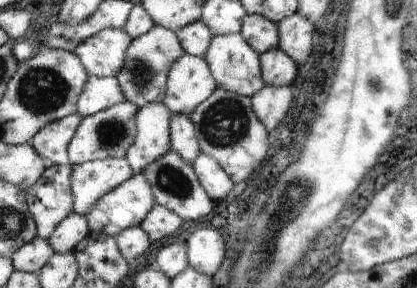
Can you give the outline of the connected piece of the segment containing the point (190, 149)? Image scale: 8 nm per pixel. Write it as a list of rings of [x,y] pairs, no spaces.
[[[172,114],[170,151],[181,155],[190,166],[200,156],[201,149],[195,137],[193,122],[186,115]]]

